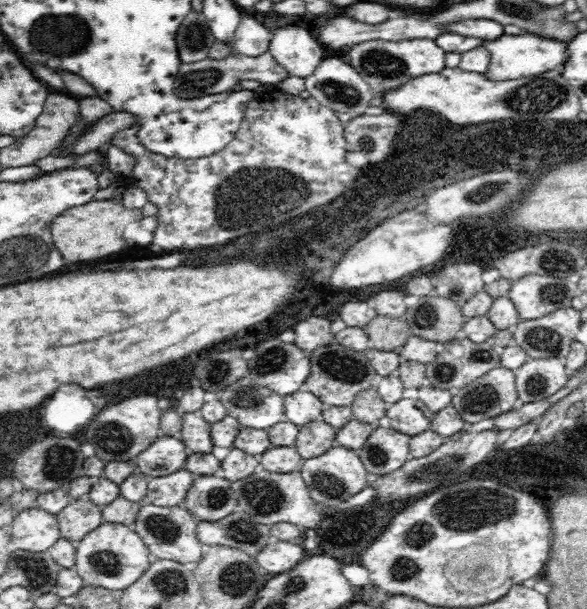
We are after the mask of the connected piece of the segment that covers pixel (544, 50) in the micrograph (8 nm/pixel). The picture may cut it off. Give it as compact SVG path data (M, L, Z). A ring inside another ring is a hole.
M522 33L520 36L508 36L504 34L502 38L494 41L483 41L481 46L490 52L491 62L488 65L486 79L493 82L506 82L507 80L518 80L534 75L541 75L561 67L568 61L566 53L567 44L558 43L554 40L545 40L534 34Z

